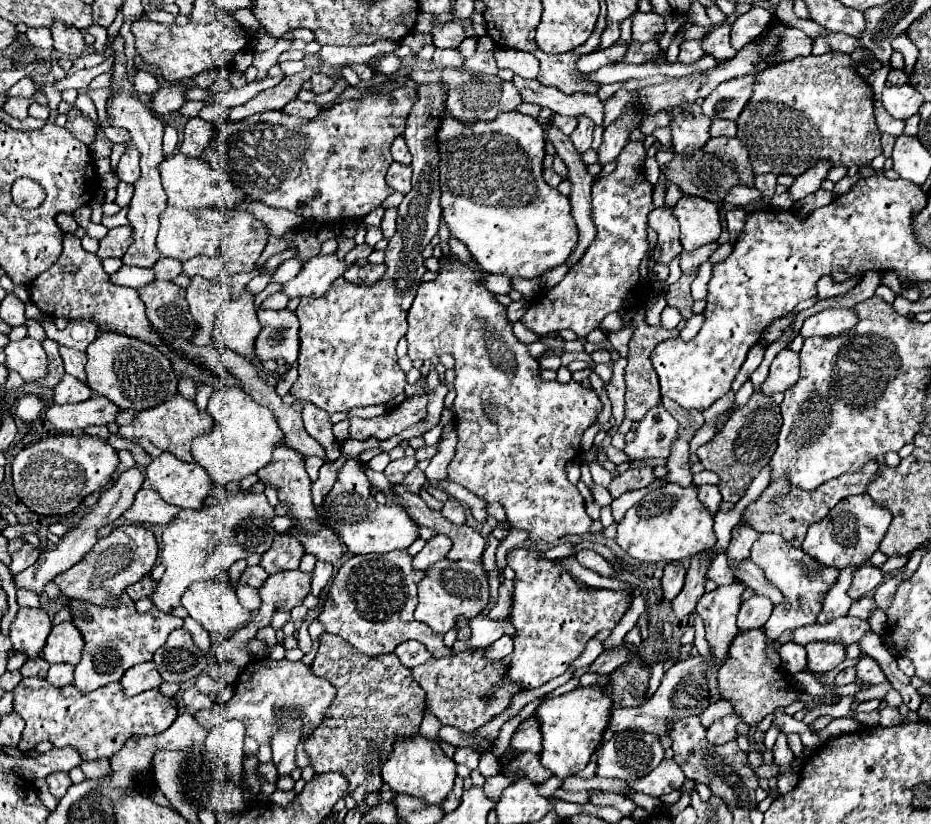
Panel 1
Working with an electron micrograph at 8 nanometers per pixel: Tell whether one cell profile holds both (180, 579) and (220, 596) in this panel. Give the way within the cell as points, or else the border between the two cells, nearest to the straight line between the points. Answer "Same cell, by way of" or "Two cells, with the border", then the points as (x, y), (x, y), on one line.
Two cells, with the border (189, 616), (188, 612), (184, 609), (184, 606), (182, 605), (182, 595), (188, 590), (188, 587), (191, 586), (192, 583), (198, 581), (214, 580)

